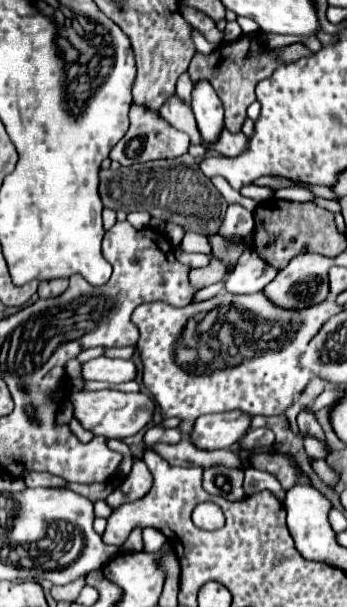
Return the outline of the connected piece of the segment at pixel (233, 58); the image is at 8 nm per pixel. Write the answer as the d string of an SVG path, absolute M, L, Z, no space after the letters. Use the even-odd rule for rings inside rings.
M250 33L250 35L238 37L230 43L222 43L210 55L196 53L192 57L188 75L190 75L192 83L208 81L216 89L218 97L222 99L224 111L226 111L226 129L230 133L240 133L240 129L244 125L244 119L246 119L246 109L248 109L250 103L256 101L254 87L258 85L258 81L270 77L276 67L294 63L294 61L298 61L302 57L310 57L310 55L314 55L314 53L302 43L292 43L292 45L278 47L278 49L266 49L262 45L262 41L258 39L258 33Z

